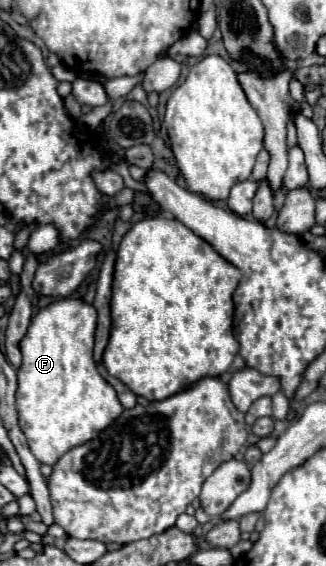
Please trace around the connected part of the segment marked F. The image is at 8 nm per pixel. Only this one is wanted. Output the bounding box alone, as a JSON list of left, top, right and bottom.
[16,299,122,465]

